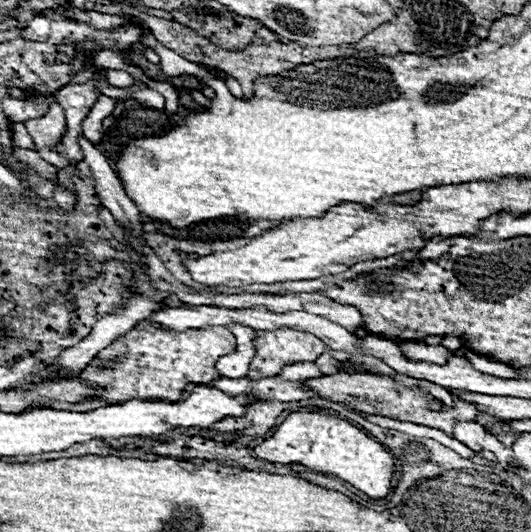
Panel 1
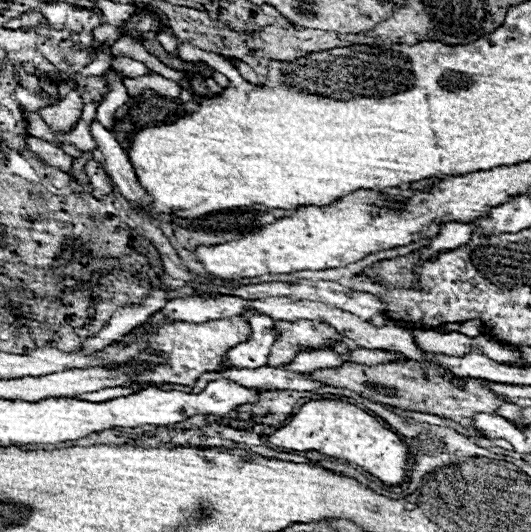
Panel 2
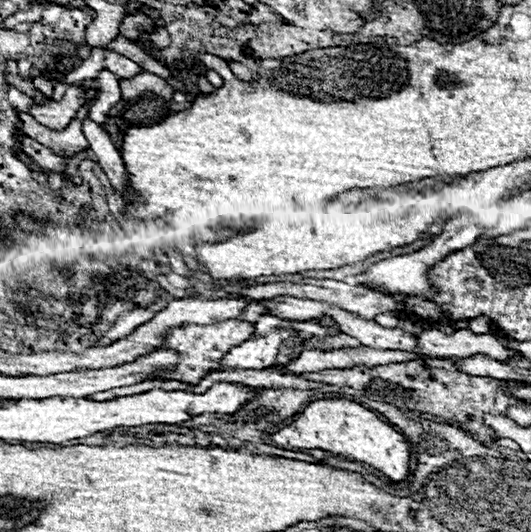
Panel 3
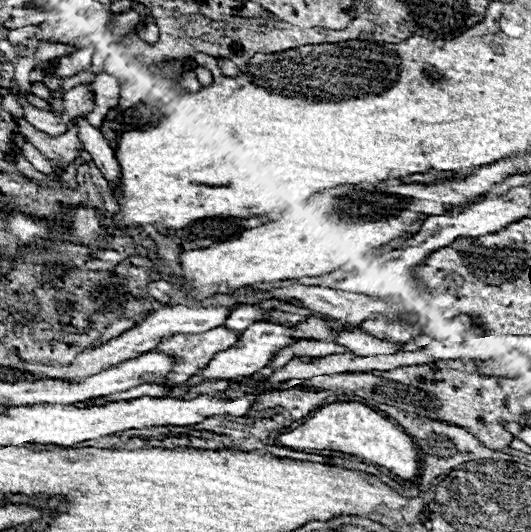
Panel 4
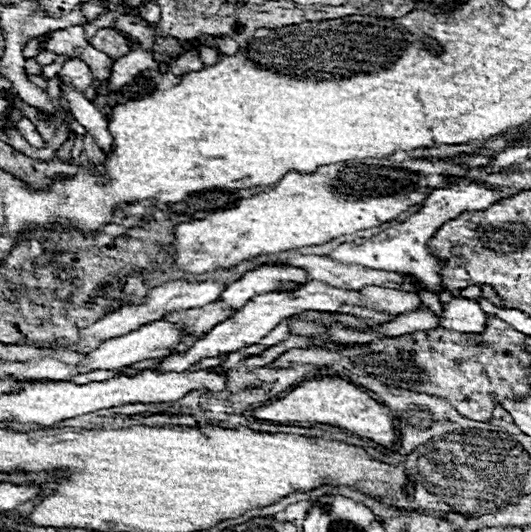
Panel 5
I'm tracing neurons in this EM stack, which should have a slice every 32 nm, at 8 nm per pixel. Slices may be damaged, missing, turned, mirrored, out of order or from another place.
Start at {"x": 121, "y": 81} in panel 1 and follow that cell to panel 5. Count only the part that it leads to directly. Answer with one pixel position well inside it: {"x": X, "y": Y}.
{"x": 108, "y": 41}

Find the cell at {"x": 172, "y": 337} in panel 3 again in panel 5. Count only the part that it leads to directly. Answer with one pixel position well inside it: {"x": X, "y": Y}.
{"x": 201, "y": 320}

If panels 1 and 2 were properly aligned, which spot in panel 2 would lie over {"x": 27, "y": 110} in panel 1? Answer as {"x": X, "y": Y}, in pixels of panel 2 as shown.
{"x": 43, "y": 100}

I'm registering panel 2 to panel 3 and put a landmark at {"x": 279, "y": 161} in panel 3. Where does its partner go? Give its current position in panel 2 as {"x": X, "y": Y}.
{"x": 284, "y": 160}

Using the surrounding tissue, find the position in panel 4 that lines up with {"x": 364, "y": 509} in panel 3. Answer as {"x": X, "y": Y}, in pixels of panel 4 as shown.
{"x": 375, "y": 512}

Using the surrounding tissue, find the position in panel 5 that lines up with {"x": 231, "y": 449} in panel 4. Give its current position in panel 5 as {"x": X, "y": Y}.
{"x": 211, "y": 425}

